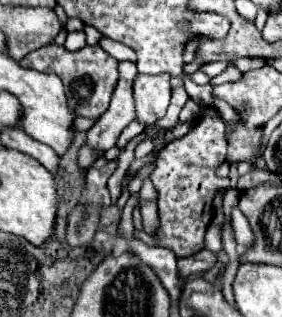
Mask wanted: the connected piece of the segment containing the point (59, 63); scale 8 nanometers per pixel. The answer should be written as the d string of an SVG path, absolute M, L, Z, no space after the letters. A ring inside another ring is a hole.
M48 44L44 50L34 50L32 54L24 56L18 64L22 68L34 68L36 72L56 74L66 88L68 104L76 110L78 116L86 118L100 118L108 110L112 92L118 82L118 60L106 54L100 46L84 46L78 52L68 52L64 46Z

